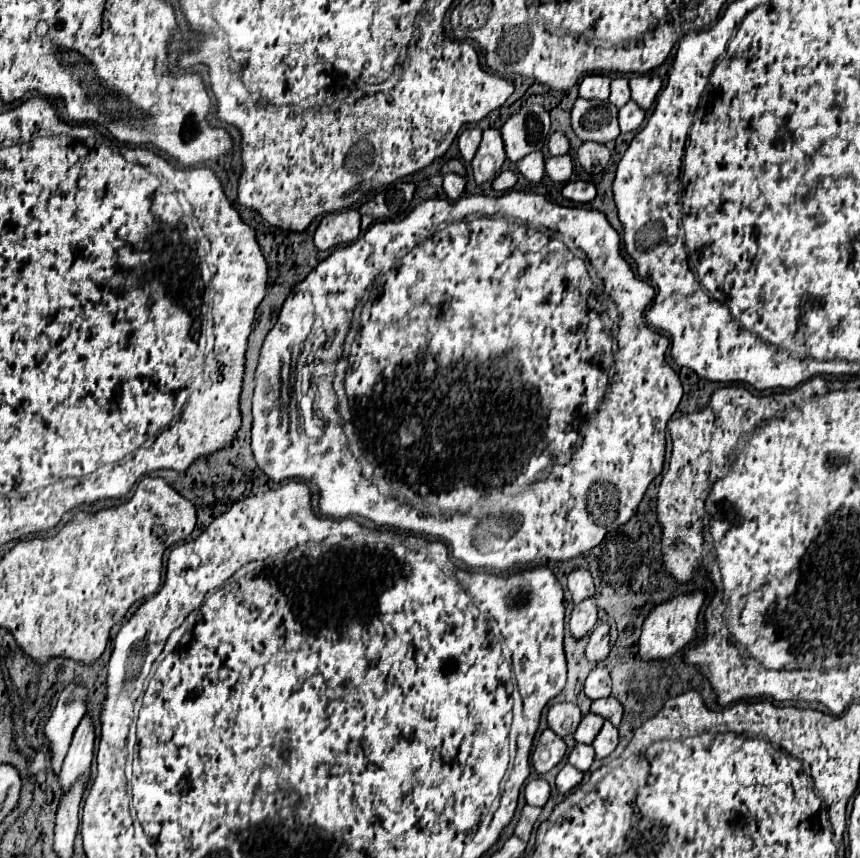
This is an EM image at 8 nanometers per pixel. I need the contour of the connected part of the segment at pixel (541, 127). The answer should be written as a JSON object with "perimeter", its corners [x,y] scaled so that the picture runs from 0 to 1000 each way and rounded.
{"perimeter":[[[630,124],[605,126],[581,149],[588,182],[595,189],[607,186],[612,179],[630,175],[640,156],[640,133]]]}

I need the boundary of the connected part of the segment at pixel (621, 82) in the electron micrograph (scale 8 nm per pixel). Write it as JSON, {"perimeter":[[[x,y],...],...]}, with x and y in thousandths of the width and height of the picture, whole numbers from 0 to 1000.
{"perimeter":[[[728,89],[714,91],[712,98],[709,98],[709,119],[712,119],[716,126],[723,126],[730,117],[733,117],[730,91],[728,91]]]}

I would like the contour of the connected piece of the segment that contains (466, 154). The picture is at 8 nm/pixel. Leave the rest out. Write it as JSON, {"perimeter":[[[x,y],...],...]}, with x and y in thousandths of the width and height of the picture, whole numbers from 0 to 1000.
{"perimeter":[[[542,149],[535,159],[533,159],[533,175],[535,175],[535,182],[537,186],[547,189],[553,179],[553,172],[558,170],[558,163],[560,163],[560,152],[558,149]]]}

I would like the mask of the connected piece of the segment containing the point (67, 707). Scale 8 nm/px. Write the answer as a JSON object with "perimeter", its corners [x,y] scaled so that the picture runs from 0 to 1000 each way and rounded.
{"perimeter":[[[88,797],[77,800],[74,807],[70,809],[70,816],[67,816],[58,839],[53,841],[51,855],[53,855],[56,872],[58,872],[63,902],[70,900],[72,886],[74,886],[74,881],[79,876],[79,869],[84,865],[84,855],[86,855],[88,846],[93,844],[93,839],[100,832],[98,811],[100,811],[98,800],[88,800]]]}

